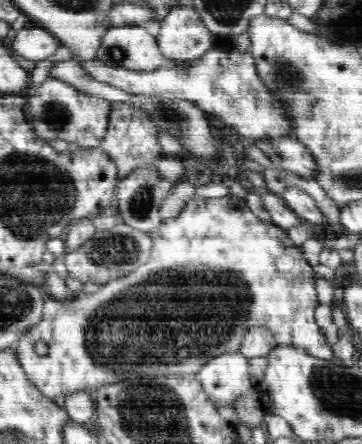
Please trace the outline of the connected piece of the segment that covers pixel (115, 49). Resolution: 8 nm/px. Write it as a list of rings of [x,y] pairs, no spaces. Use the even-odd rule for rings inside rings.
[[[140,25],[108,29],[97,50],[97,61],[135,71],[153,71],[167,62],[157,38]]]

